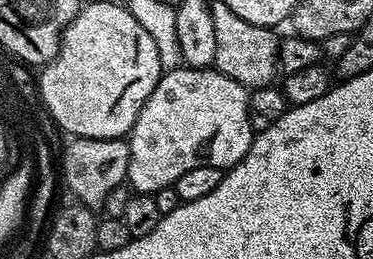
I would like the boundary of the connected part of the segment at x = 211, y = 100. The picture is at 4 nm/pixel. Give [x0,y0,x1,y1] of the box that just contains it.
[127,68,254,196]

